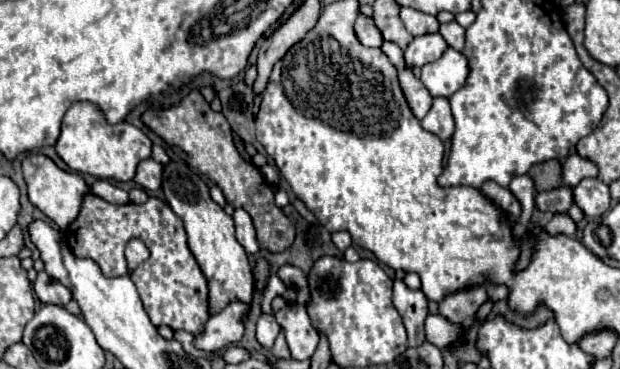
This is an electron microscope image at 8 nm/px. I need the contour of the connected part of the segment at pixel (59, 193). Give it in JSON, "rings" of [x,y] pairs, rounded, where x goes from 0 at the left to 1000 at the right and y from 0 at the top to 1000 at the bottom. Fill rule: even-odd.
{"rings":[[[44,417],[37,434],[37,477],[44,493],[47,515],[47,542],[76,585],[82,591],[98,623],[105,623],[127,580],[131,569],[131,537],[147,520],[140,493],[121,472],[121,466],[105,466],[89,439],[69,417]]]}

